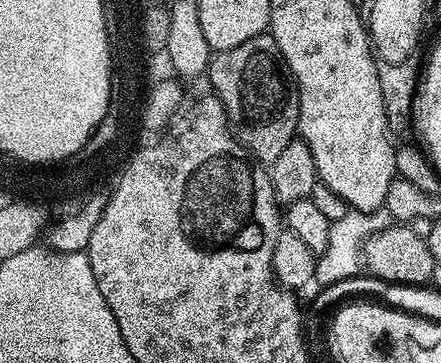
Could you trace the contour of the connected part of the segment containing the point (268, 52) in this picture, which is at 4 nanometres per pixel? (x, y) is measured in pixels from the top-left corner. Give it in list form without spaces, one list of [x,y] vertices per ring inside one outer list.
[[[266,32],[251,40],[243,40],[239,48],[214,53],[207,71],[208,78],[213,85],[212,93],[223,104],[237,141],[258,163],[271,164],[283,148],[298,137],[297,84],[272,34]]]

